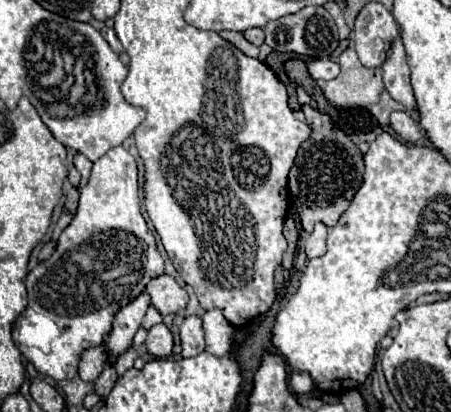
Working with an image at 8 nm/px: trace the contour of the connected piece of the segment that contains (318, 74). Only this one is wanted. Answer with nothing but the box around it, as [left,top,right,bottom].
[308,60,340,82]

